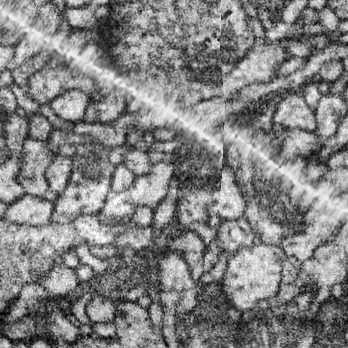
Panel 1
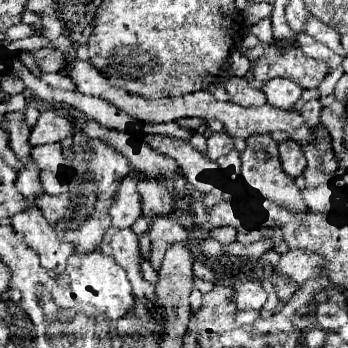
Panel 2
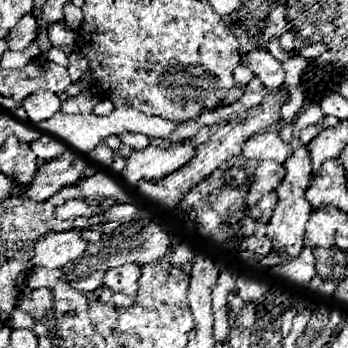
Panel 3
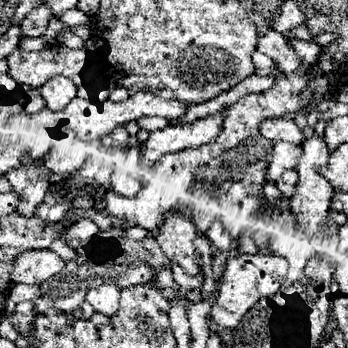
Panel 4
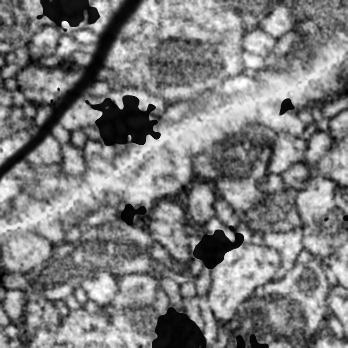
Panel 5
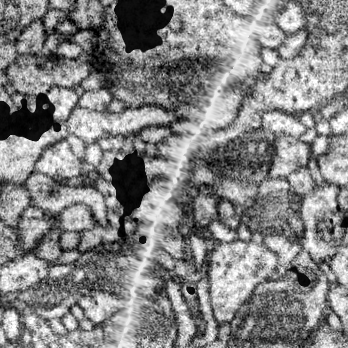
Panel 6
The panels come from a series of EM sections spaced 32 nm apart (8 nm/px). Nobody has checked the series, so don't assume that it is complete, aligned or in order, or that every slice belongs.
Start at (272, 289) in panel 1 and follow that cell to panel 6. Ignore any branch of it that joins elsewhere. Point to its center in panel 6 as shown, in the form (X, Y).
(235, 270)

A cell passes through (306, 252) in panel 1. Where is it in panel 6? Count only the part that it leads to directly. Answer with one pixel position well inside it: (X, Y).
(288, 251)

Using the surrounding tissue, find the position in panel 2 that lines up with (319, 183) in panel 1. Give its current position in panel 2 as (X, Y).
(22, 193)

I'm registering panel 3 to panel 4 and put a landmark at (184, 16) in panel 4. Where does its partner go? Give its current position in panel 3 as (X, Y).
(165, 33)

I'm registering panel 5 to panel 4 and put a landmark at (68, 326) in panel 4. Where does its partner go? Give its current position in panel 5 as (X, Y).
(62, 314)

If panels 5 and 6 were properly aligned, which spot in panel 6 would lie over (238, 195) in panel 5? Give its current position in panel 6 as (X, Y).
(240, 196)

